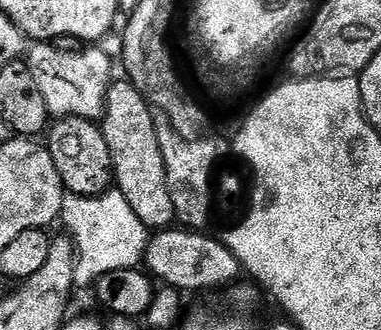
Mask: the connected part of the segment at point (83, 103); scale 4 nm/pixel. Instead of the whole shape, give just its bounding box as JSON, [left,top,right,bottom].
[24,41,113,120]

